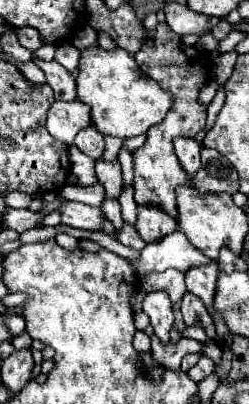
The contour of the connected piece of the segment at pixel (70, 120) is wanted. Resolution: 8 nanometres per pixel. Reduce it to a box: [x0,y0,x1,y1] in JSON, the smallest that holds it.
[46,101,90,145]

